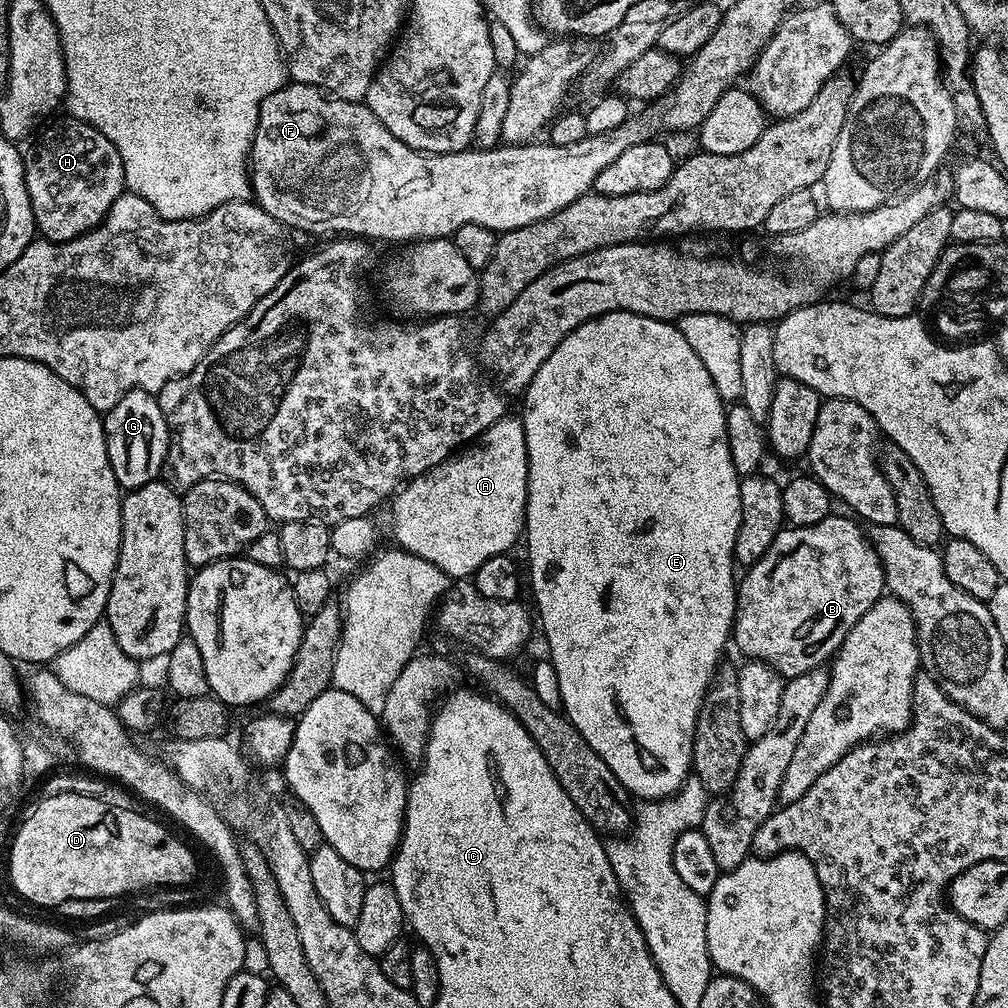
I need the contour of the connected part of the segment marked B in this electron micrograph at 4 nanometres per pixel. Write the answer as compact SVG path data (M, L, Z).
M829 514L826 518L822 518L822 522L805 528L781 527L780 533L774 538L774 542L770 542L770 550L766 550L766 554L762 554L760 561L745 571L748 573L745 574L744 580L742 576L736 590L736 619L732 625L734 644L737 644L745 652L743 655L747 659L766 662L774 671L779 672L785 678L801 676L810 670L827 665L839 652L840 643L846 638L846 634L852 629L854 622L858 622L858 618L862 618L862 614L866 614L866 610L870 610L870 606L874 606L886 592L884 571L880 565L876 549L873 548L872 541L868 539L865 529L863 527L860 529L859 526L861 527L861 525L851 515L836 515Z

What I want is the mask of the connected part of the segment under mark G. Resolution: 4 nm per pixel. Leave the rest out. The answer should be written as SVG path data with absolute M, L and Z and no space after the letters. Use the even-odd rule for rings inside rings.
M135 388L126 393L103 417L106 454L114 470L114 478L121 489L131 490L146 486L163 473L168 453L168 423L160 409L159 399L153 393Z

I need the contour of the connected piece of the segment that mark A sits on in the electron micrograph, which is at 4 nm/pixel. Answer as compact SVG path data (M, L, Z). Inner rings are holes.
M505 418L494 422L481 436L476 437L475 441L463 450L443 460L441 464L435 464L429 472L423 476L414 476L407 481L395 493L392 504L392 536L399 547L405 549L415 556L424 556L426 562L439 564L442 571L449 574L475 574L478 566L486 562L488 556L503 556L508 547L511 546L512 540L521 539L522 536L522 517L526 514L526 502L528 501L528 455L526 454L526 434L519 419L511 420Z

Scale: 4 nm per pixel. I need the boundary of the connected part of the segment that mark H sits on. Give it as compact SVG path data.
M71 118L65 121L65 124L46 129L44 137L33 146L32 153L27 153L24 162L24 181L30 194L30 206L34 210L36 231L43 239L56 244L73 240L97 228L106 218L110 206L114 206L116 199L126 190L122 158L114 142L110 142L110 138L106 138L106 134L99 132L93 124Z

